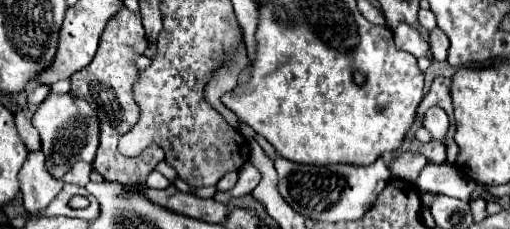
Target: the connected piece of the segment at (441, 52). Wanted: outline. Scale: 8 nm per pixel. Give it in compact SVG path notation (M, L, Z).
M437 27L431 31L431 49L433 49L435 61L445 61L445 59L447 59L449 39L447 39L445 33L441 33L441 29L437 29Z

